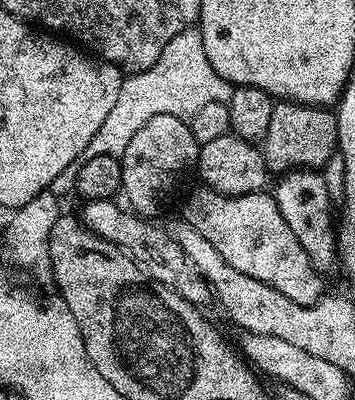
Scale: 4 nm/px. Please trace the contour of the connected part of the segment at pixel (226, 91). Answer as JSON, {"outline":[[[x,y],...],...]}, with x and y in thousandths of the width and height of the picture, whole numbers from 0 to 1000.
{"outline":[[[544,65],[513,75],[513,85],[490,85],[479,105],[468,105],[468,125],[423,165],[397,180],[352,188],[338,205],[332,245],[310,285],[299,285],[299,305],[276,335],[242,365],[237,390],[321,390],[346,393],[355,365],[366,365],[366,345],[423,305],[423,295],[445,295],[445,285],[490,285],[538,295],[558,285],[566,265],[592,255],[639,260],[654,243],[656,210],[592,165],[592,145],[580,145],[580,115],[569,115],[569,85],[561,68]]]}

